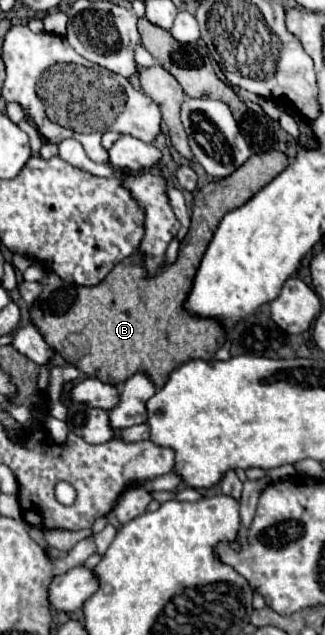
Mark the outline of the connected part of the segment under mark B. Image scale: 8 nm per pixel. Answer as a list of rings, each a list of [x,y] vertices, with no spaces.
[[[272,150],[266,154],[256,154],[250,156],[238,170],[234,170],[234,174],[216,182],[208,182],[196,190],[192,226],[186,238],[180,242],[178,258],[172,264],[164,264],[156,276],[148,276],[142,252],[134,252],[116,264],[114,270],[92,288],[64,282],[54,272],[48,272],[40,280],[44,286],[42,294],[30,308],[32,324],[40,330],[48,346],[64,354],[68,362],[72,362],[72,358],[66,354],[66,344],[70,344],[70,334],[74,332],[74,366],[84,374],[108,384],[120,384],[136,372],[146,372],[160,390],[166,384],[166,378],[180,364],[194,358],[212,360],[214,352],[226,342],[228,332],[222,322],[214,318],[202,318],[184,312],[184,302],[192,290],[194,274],[222,216],[248,202],[286,166],[288,158],[282,152]]]

